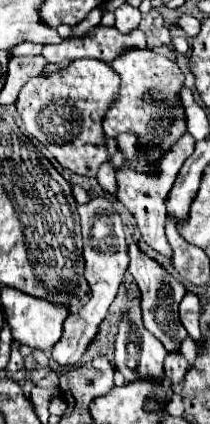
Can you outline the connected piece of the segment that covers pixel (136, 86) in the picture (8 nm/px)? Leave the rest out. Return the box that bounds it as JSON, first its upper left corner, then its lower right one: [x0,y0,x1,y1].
[103,49,187,169]

